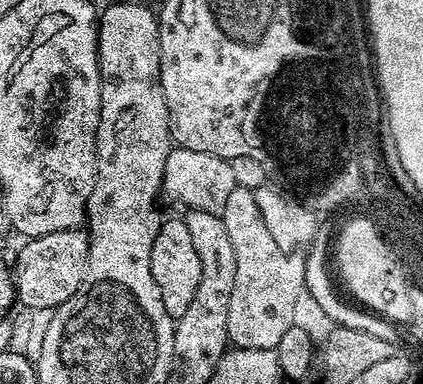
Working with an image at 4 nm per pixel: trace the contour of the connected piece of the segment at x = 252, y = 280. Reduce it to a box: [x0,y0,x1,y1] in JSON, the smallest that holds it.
[220,188,306,350]

